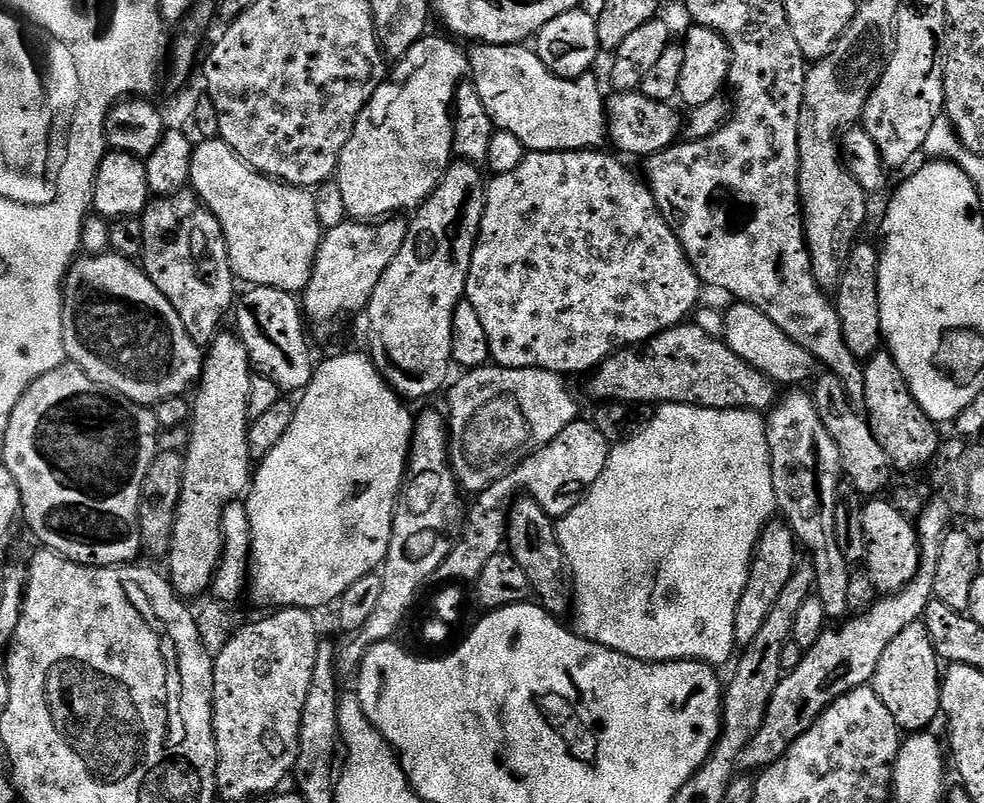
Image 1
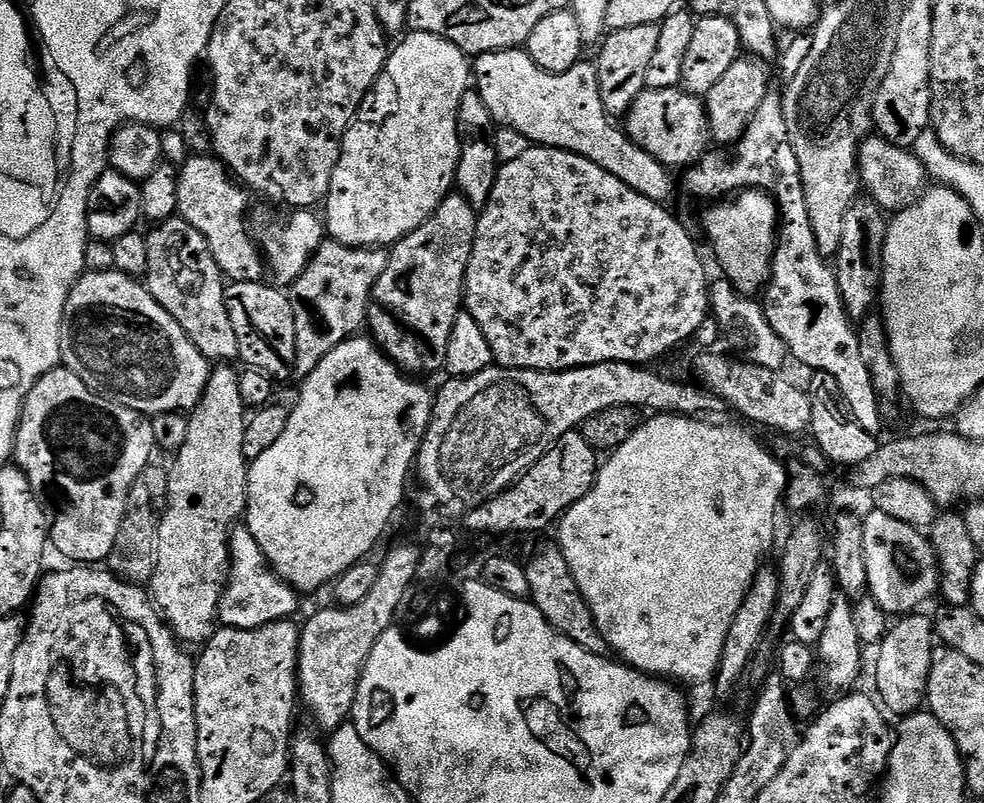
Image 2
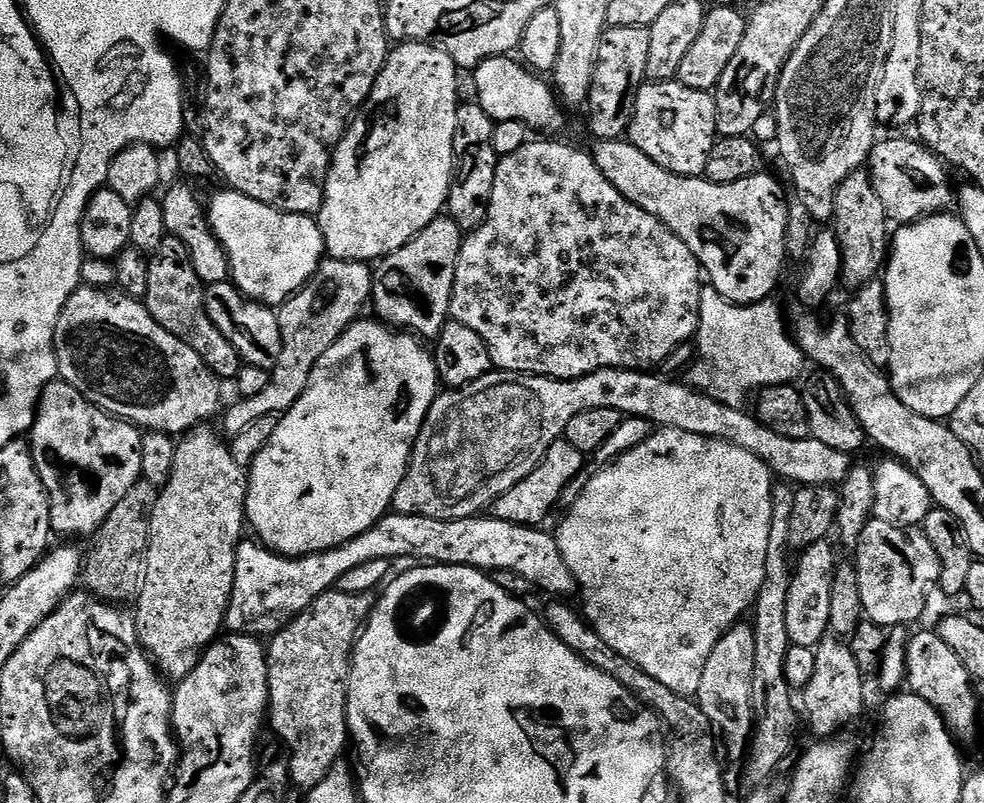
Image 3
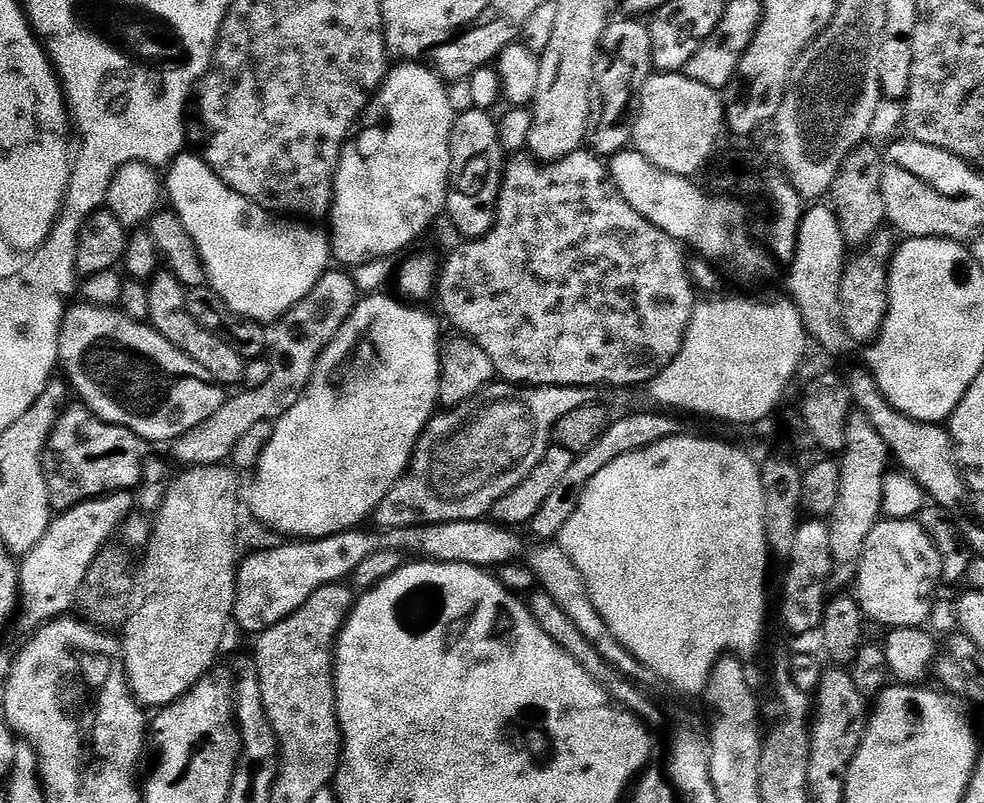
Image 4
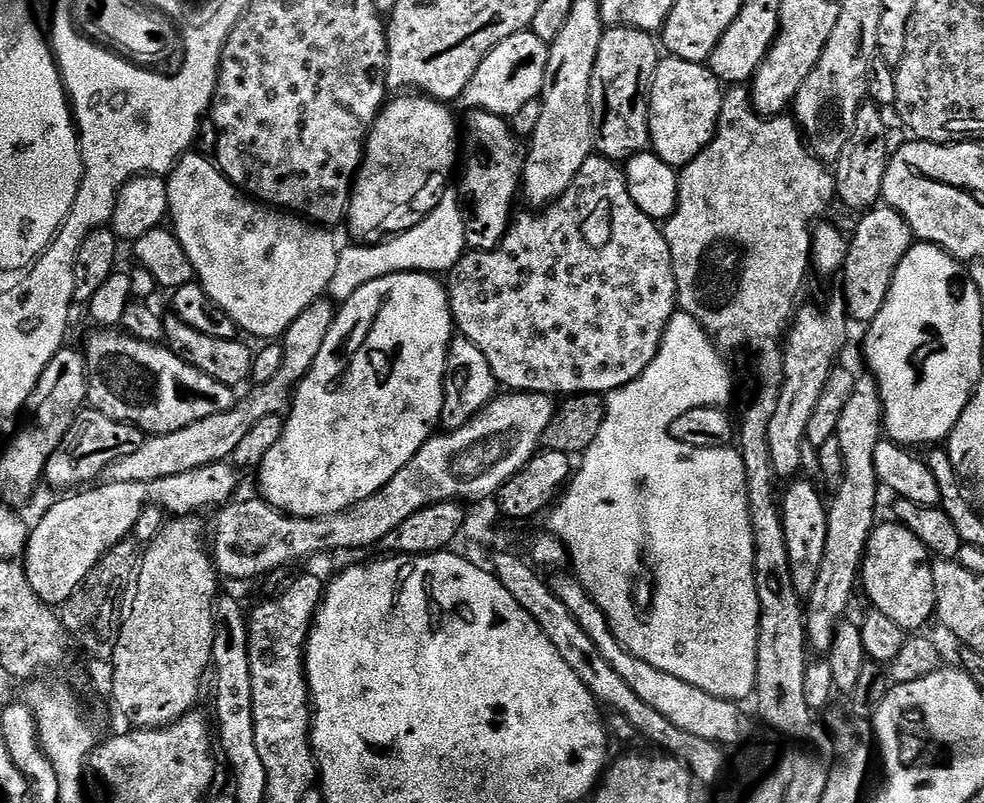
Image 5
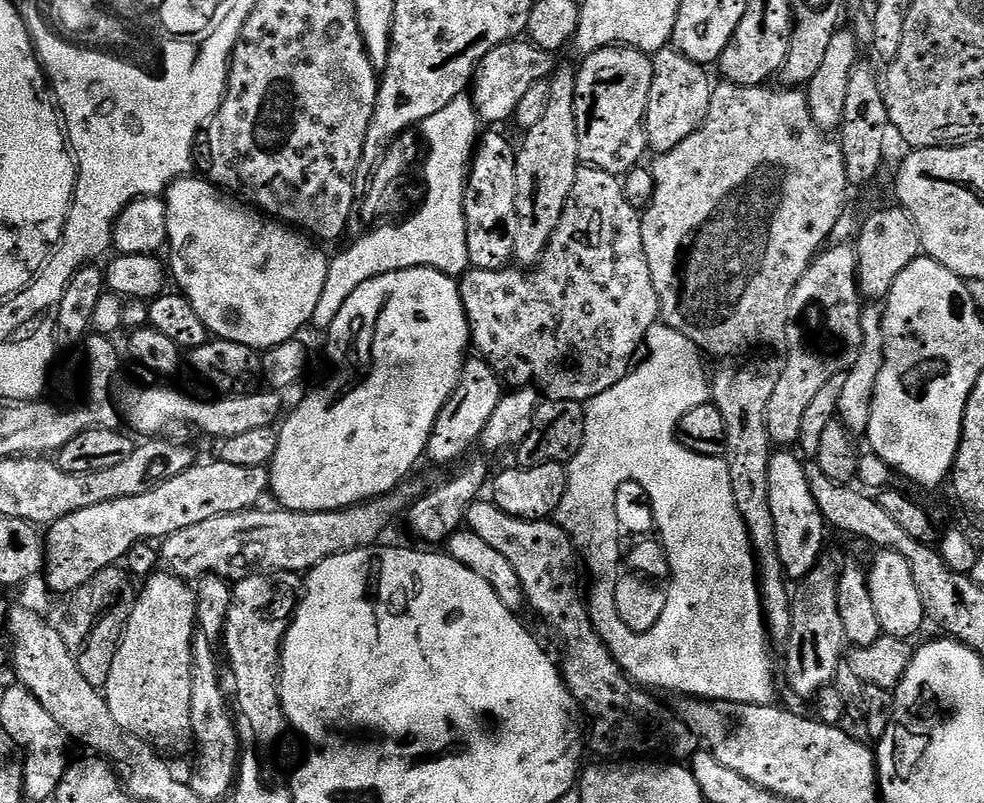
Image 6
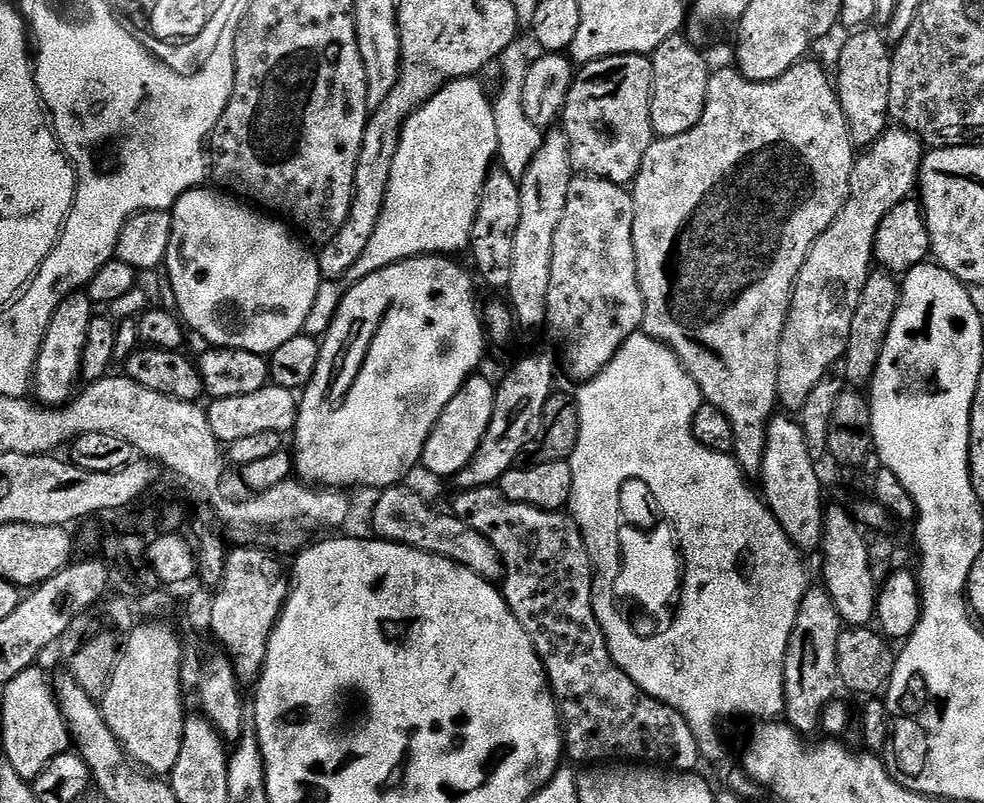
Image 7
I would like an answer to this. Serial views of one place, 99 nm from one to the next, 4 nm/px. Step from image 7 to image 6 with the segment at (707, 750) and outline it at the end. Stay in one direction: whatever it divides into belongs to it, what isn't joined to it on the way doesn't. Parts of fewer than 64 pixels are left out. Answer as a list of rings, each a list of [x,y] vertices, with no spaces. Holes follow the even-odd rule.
[[[657,322],[654,326],[650,326],[646,341],[647,352],[648,357],[644,361],[641,359],[632,371],[622,378],[622,382],[610,386],[610,390],[606,390],[592,400],[587,401],[584,418],[586,422],[584,445],[582,450],[578,450],[576,457],[567,465],[568,485],[566,486],[566,494],[562,498],[555,515],[555,519],[563,528],[564,533],[572,537],[572,543],[575,544],[583,567],[586,569],[587,579],[588,576],[592,579],[592,585],[589,583],[586,588],[588,613],[592,619],[592,625],[596,635],[602,638],[602,642],[610,650],[610,654],[620,663],[622,671],[645,689],[657,690],[656,688],[661,688],[664,692],[677,692],[675,695],[680,698],[725,700],[731,704],[771,704],[777,699],[775,697],[776,676],[772,673],[772,656],[768,653],[770,637],[764,623],[764,607],[760,604],[760,585],[756,583],[756,554],[752,551],[748,528],[742,522],[742,514],[738,514],[738,506],[734,502],[734,486],[730,486],[730,470],[728,469],[727,459],[698,454],[692,451],[687,443],[678,439],[678,429],[681,427],[684,416],[690,414],[694,410],[694,406],[709,403],[712,394],[709,369],[708,372],[704,369],[705,361],[702,359],[696,345],[690,342],[690,338],[686,338],[681,332],[674,330],[663,322]],[[628,476],[636,476],[636,480],[644,480],[644,484],[648,484],[648,492],[652,494],[652,500],[656,500],[656,516],[660,520],[660,528],[664,528],[664,541],[660,545],[664,549],[669,564],[676,566],[676,574],[678,575],[674,598],[669,601],[666,622],[660,623],[660,629],[657,632],[651,632],[650,638],[632,636],[628,628],[620,623],[618,609],[615,606],[615,584],[618,573],[622,568],[616,559],[620,556],[622,541],[618,538],[616,515],[614,514],[614,494],[620,480],[628,480]]]

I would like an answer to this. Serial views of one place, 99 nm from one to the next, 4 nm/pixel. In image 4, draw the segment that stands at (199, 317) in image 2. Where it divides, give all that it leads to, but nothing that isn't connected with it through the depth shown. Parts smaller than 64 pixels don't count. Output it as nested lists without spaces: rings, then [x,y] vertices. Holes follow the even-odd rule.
[[[167,270],[157,272],[148,284],[148,293],[150,294],[150,314],[147,323],[156,328],[158,334],[162,334],[162,338],[166,338],[174,346],[178,346],[178,350],[182,350],[190,358],[194,358],[194,362],[198,362],[198,366],[202,366],[202,370],[206,370],[206,374],[213,376],[217,384],[221,386],[239,385],[243,381],[246,363],[244,357],[237,354],[230,346],[226,346],[226,342],[222,342],[222,338],[210,334],[202,326],[198,326],[198,322],[194,322],[194,318],[190,318],[187,291],[178,282],[178,278],[173,272]]]

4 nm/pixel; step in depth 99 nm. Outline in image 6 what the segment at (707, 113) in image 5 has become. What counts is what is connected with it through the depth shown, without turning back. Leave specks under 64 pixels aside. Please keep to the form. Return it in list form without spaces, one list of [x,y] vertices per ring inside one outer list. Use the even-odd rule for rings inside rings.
[[[667,46],[655,53],[652,60],[652,85],[644,115],[644,132],[653,153],[663,154],[682,146],[694,130],[702,126],[710,110],[713,81],[708,81],[705,65],[690,62],[681,52]]]

